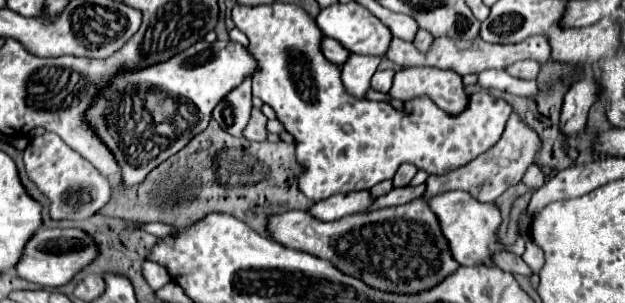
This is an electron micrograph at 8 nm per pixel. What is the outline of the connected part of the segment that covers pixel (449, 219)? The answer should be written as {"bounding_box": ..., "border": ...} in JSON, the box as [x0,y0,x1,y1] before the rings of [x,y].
{"bounding_box":[428,191,506,265],"border":[[[448,191],[428,199],[428,207],[436,213],[440,221],[440,231],[444,233],[448,247],[452,249],[452,257],[460,265],[492,265],[492,253],[496,249],[506,249],[496,239],[496,229],[500,225],[500,211],[492,203],[480,203],[470,193],[464,191]]]}

